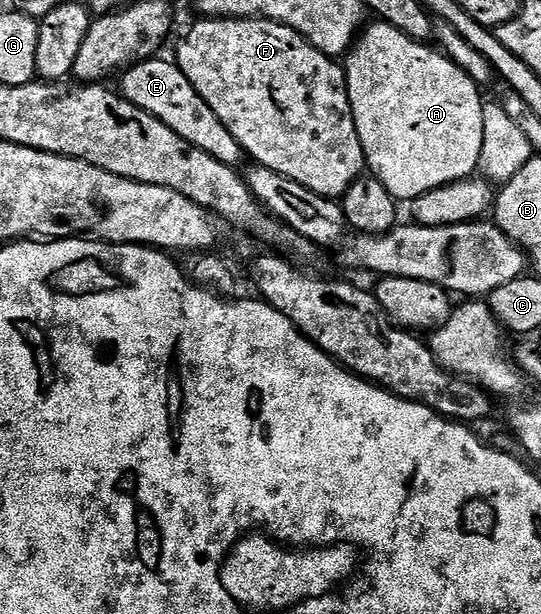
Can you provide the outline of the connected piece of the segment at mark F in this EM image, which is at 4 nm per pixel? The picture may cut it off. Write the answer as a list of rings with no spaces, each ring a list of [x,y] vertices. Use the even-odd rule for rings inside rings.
[[[204,17],[192,25],[192,30],[180,41],[174,56],[175,65],[180,68],[182,75],[190,79],[194,91],[206,99],[210,111],[218,115],[218,119],[228,130],[234,139],[238,139],[240,148],[255,164],[270,167],[270,171],[278,171],[278,175],[286,175],[286,179],[294,179],[294,183],[302,183],[310,191],[314,191],[323,197],[333,199],[343,198],[344,192],[358,180],[365,172],[366,162],[362,139],[358,139],[358,127],[354,123],[354,115],[350,107],[350,95],[348,94],[348,75],[345,66],[339,60],[328,57],[322,51],[318,51],[304,38],[294,27],[286,27],[277,21],[270,21],[266,17]]]

